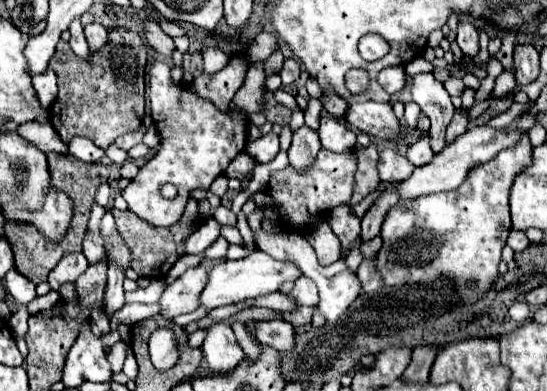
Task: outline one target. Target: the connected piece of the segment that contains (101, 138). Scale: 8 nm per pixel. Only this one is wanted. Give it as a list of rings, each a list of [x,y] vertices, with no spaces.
[[[113,28],[109,30],[107,44],[91,52],[89,62],[77,58],[67,42],[59,42],[55,56],[49,62],[49,68],[57,72],[59,94],[51,104],[49,118],[57,134],[65,144],[75,136],[85,136],[93,140],[95,146],[107,150],[117,136],[139,130],[143,124],[143,106],[145,106],[145,64],[147,64],[147,46],[139,34]]]

